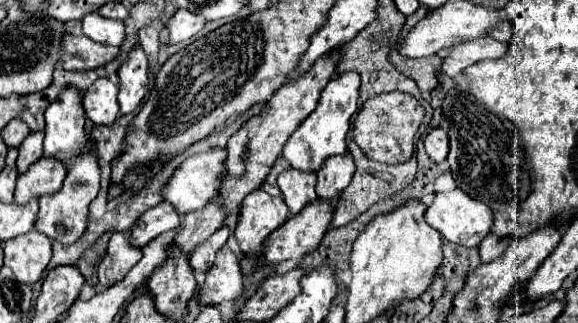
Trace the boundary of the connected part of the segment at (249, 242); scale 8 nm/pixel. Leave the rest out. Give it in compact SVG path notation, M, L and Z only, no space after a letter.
M263 189L251 191L239 209L239 221L235 227L235 239L245 255L257 257L263 249L263 241L277 227L287 221L287 205L281 197L273 197Z

